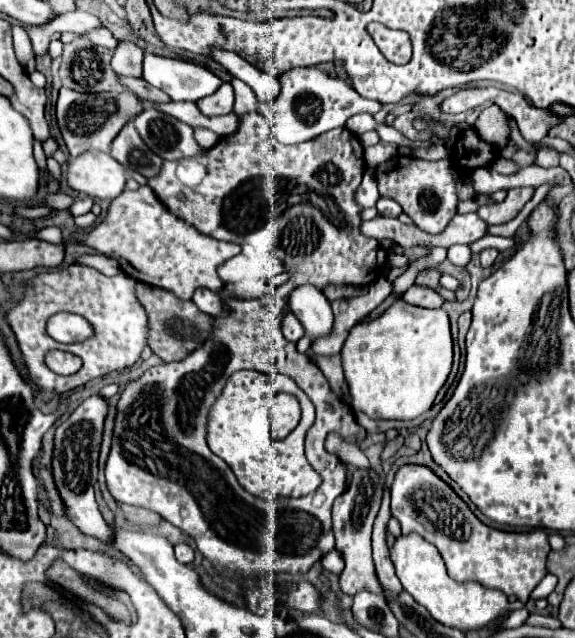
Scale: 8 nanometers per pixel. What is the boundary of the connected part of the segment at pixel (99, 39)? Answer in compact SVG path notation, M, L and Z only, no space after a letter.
M106 28L92 30L85 34L85 37L89 37L88 40L91 40L94 44L104 46L104 48L110 48L110 50L114 50L114 48L116 48L116 44L118 44L118 40L116 40L116 38L114 38Z

